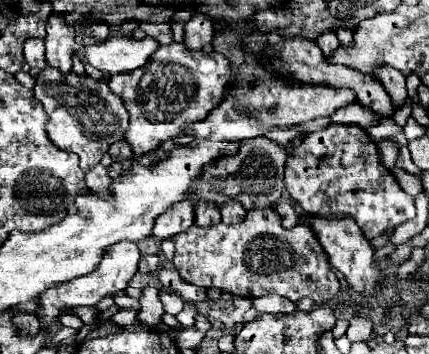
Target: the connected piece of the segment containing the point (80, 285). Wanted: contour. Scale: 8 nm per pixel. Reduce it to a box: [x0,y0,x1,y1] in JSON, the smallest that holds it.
[34,242,140,328]

